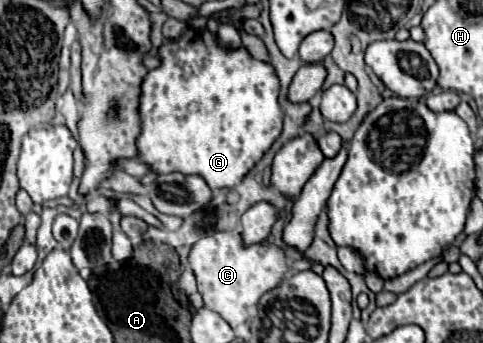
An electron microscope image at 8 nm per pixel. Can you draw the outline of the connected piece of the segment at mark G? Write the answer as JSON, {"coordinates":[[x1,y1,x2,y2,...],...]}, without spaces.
{"coordinates":[[187,28,183,32,181,38,173,40,173,42,165,42,161,48,159,48,159,56,161,56,161,66,157,70,151,70,143,84,141,84,141,124,143,124,143,132,137,140,137,146,139,146,139,154,141,154,141,160,151,164,151,168,157,172,157,174,169,174,169,172,181,172,181,174,199,174,213,190,219,188,219,186,237,186,245,176,247,176,247,170,251,170,251,166,255,166,255,162,259,162,259,158,263,158,263,154,267,154,267,150,273,146,273,142,281,136,281,130,283,130,283,110,279,106,279,78,275,74,275,68,269,64,269,62,261,62,261,60,255,60,247,54,245,48,239,48,239,50,225,50,221,44,217,44,217,34,211,34,209,30,193,30,193,28]]}

